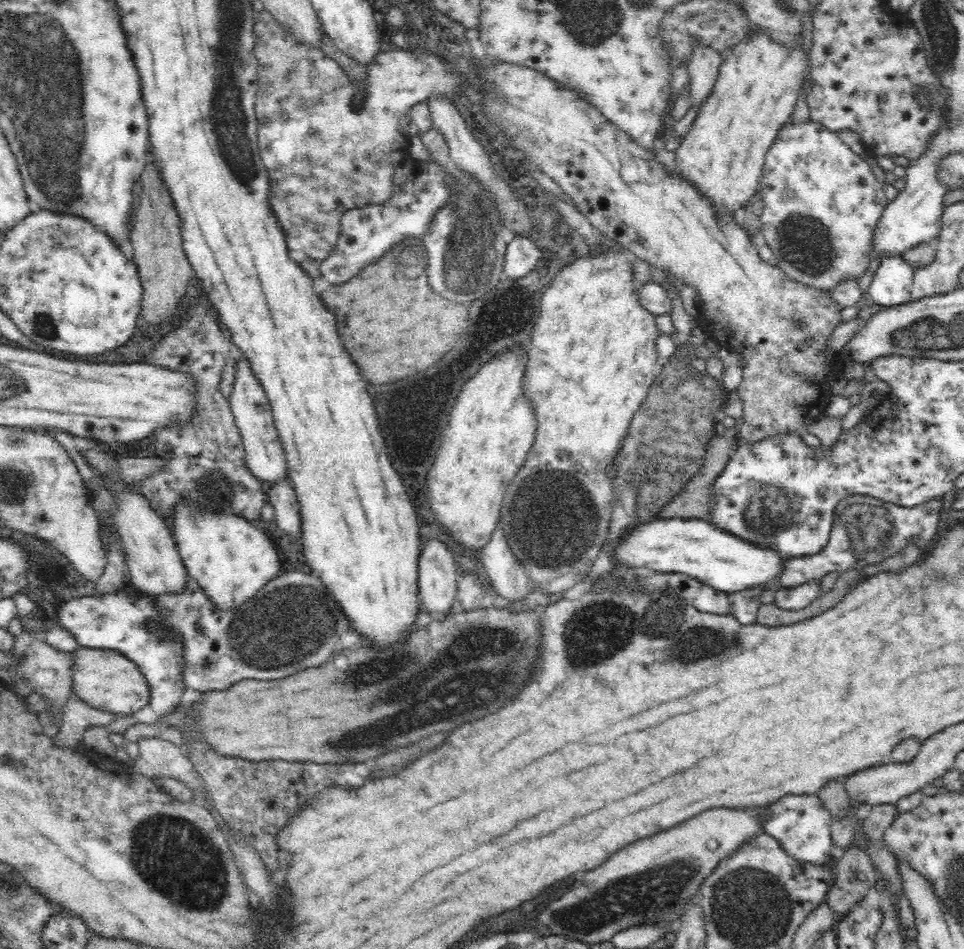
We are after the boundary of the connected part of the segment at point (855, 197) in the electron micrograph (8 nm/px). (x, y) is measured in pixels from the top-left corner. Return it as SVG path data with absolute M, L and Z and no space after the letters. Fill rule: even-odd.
M814 121L799 125L790 125L790 123L786 123L782 127L778 138L774 141L773 147L768 151L764 176L760 181L763 187L765 202L764 212L761 216L761 232L763 232L763 236L765 236L765 243L769 245L769 248L773 251L778 260L778 267L782 268L788 277L800 283L825 291L834 288L836 284L839 284L839 281L845 280L847 277L858 277L858 279L860 279L866 273L866 250L870 248L870 238L872 238L874 226L876 226L876 222L878 222L885 206L890 200L886 198L882 190L883 185L880 184L872 174L870 165L848 145L842 143L833 130L829 130Z

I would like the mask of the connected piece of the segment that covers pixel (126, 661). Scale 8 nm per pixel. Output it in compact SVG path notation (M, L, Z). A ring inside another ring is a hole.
M80 646L75 652L74 694L91 706L103 706L119 716L136 714L151 701L151 686L141 668L120 651Z

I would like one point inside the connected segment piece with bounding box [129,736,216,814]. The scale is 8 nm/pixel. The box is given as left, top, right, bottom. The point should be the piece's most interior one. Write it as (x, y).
(158, 758)

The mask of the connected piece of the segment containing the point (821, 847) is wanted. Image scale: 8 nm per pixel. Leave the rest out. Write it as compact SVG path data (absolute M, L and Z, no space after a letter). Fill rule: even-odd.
M817 793L786 794L778 798L774 804L762 807L757 815L757 823L761 831L774 837L779 850L784 851L796 862L810 862L810 864L824 867L832 860L836 852L835 842L831 833L831 813L821 804Z

